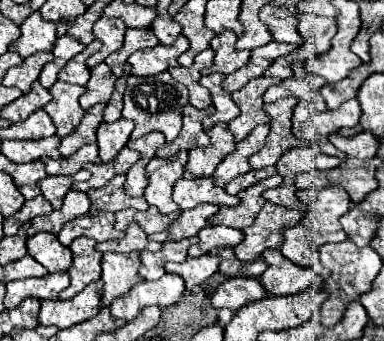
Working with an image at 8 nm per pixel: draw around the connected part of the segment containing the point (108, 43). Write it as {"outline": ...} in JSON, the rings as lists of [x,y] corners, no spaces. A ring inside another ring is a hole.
{"outline":[[[100,17],[96,23],[94,23],[94,35],[102,41],[102,49],[92,55],[86,65],[92,69],[94,65],[102,63],[110,53],[118,51],[124,43],[124,33],[126,33],[126,25],[122,19],[108,19],[108,17]]]}

